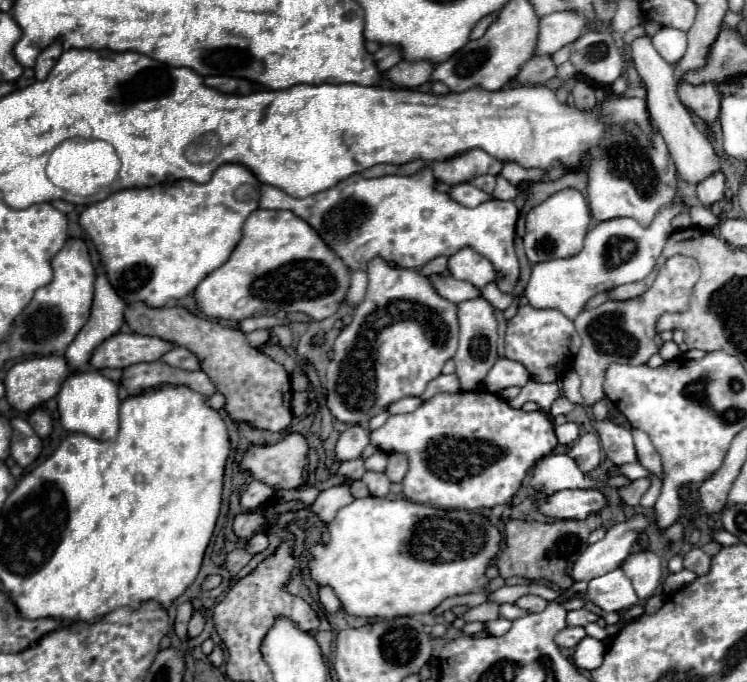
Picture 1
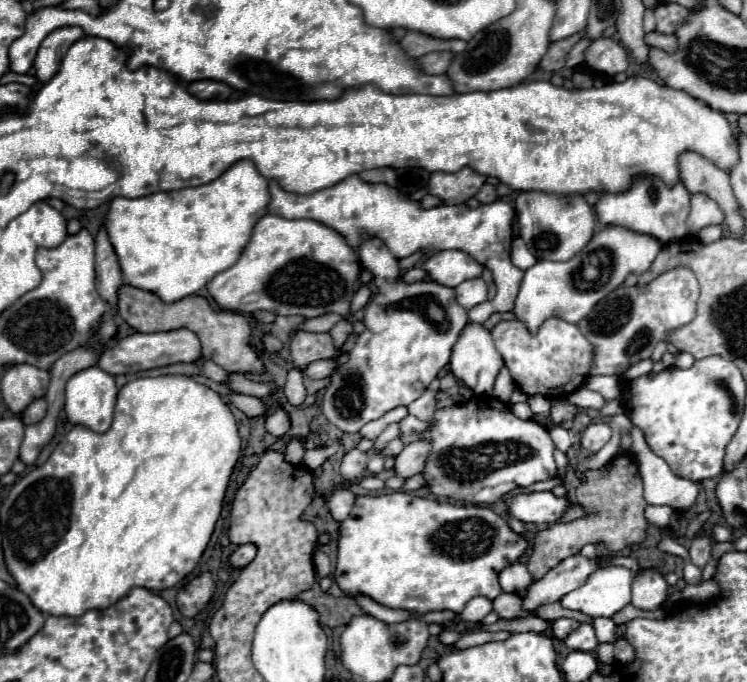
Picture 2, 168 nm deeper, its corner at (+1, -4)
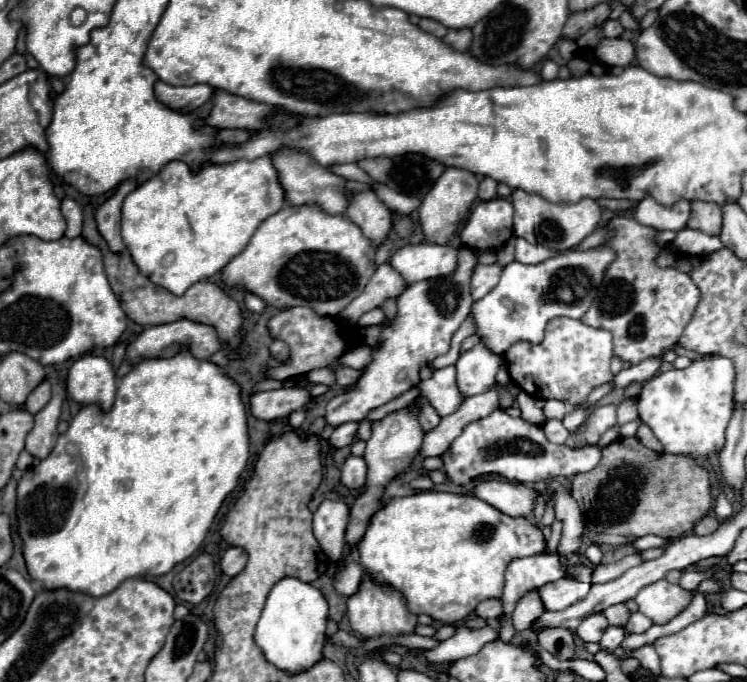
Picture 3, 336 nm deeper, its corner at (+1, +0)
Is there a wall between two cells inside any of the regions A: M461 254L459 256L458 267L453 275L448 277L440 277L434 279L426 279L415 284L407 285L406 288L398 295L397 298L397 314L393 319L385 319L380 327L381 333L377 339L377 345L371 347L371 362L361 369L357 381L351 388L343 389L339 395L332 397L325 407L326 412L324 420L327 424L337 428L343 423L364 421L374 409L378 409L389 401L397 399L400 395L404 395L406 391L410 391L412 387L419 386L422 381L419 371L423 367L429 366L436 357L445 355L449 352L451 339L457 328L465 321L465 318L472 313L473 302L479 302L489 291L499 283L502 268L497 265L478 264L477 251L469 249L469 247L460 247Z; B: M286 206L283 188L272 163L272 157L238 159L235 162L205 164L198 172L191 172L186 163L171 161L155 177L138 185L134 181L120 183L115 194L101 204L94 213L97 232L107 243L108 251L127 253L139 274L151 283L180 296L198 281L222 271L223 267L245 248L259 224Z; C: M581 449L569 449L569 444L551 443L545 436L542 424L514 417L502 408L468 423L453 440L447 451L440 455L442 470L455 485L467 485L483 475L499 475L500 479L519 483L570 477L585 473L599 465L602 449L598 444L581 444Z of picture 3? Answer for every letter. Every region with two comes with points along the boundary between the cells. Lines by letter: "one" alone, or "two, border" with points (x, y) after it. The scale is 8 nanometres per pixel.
A: two, border (477, 263), (471, 271), (469, 280), (470, 297), (474, 301)
B: two, border (138, 186), (123, 199), (120, 208), (119, 234), (126, 252)
C: one

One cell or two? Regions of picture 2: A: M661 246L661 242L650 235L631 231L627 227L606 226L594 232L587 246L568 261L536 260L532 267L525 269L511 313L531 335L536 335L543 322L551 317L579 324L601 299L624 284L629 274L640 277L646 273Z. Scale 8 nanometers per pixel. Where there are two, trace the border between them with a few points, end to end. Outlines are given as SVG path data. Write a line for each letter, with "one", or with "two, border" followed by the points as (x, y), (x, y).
A: one

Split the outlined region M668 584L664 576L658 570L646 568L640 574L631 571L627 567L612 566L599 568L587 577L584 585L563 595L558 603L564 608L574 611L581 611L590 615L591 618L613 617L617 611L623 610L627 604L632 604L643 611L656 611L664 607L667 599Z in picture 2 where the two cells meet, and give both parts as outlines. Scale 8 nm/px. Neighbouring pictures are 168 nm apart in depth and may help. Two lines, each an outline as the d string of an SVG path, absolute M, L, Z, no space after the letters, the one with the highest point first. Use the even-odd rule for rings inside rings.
M623 566L599 568L587 577L584 585L563 595L558 603L564 609L581 611L591 618L613 617L631 604L635 575L636 572Z
M646 568L632 579L631 604L643 611L656 611L664 607L668 584L658 570Z

